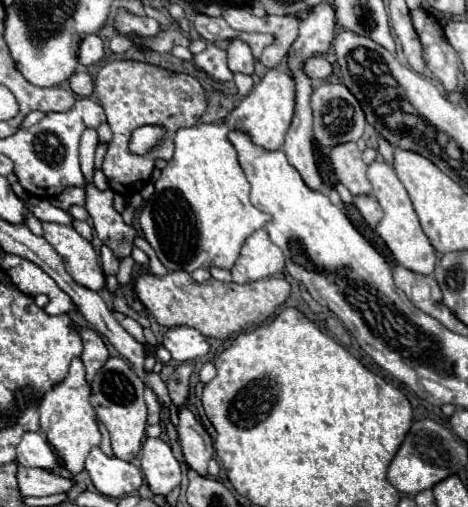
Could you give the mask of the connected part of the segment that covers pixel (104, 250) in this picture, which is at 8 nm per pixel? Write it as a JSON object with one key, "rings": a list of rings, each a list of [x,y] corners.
{"rings":[[[101,247],[101,267],[103,267],[103,273],[105,275],[115,275],[119,271],[119,261],[117,257],[113,255],[113,251],[109,247]]]}

